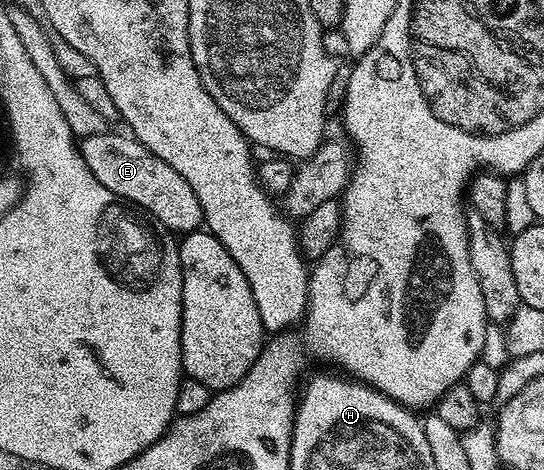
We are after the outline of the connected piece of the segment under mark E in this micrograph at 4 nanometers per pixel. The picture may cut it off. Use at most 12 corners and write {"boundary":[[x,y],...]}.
{"boundary":[[131,135],[85,137],[85,164],[163,229],[204,221],[192,186]]}

